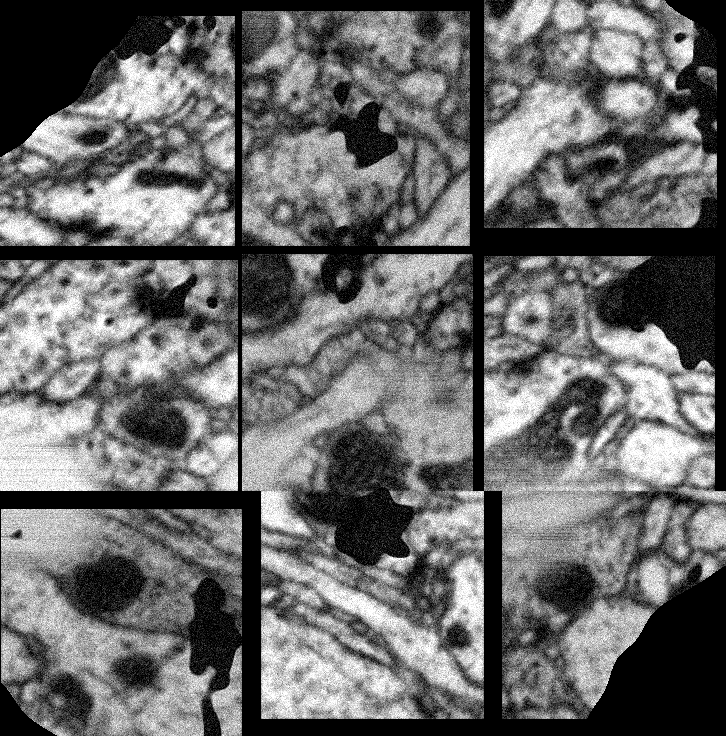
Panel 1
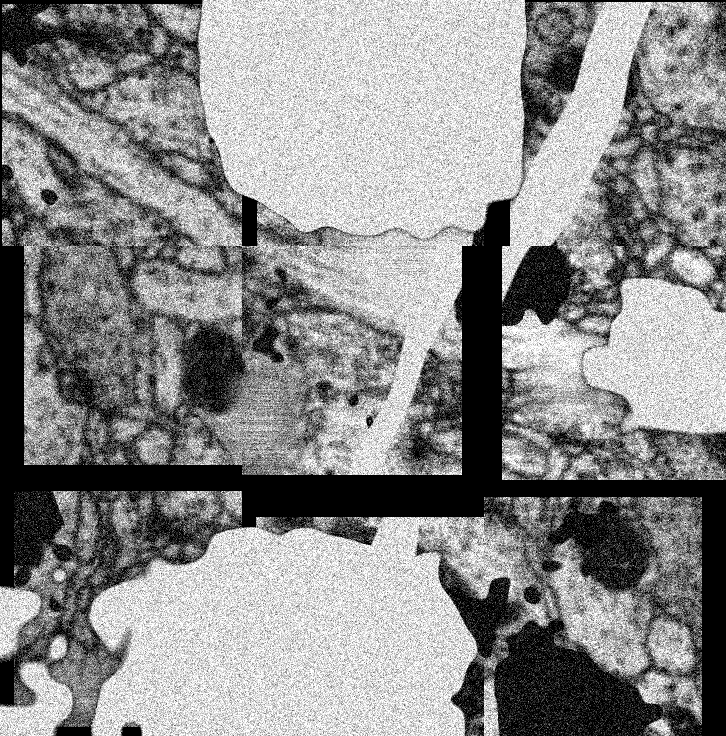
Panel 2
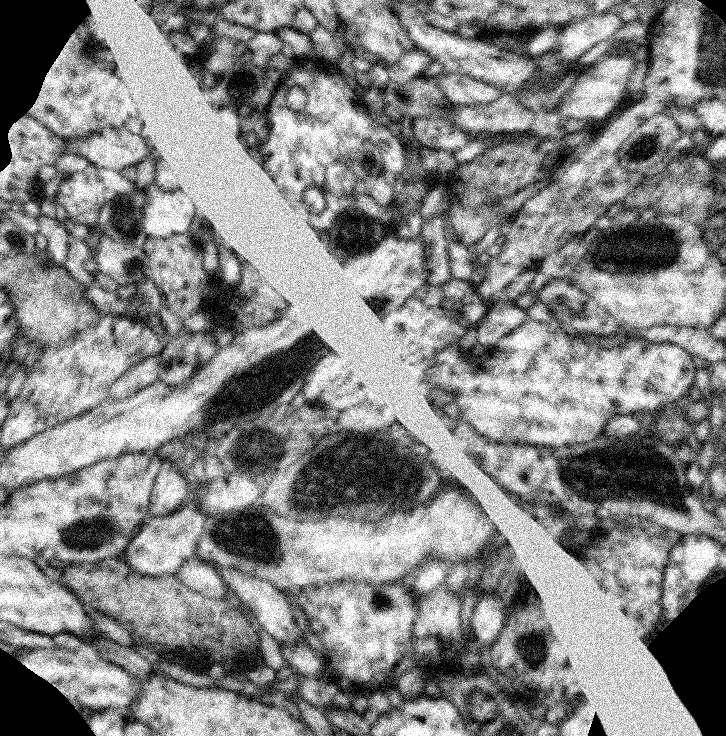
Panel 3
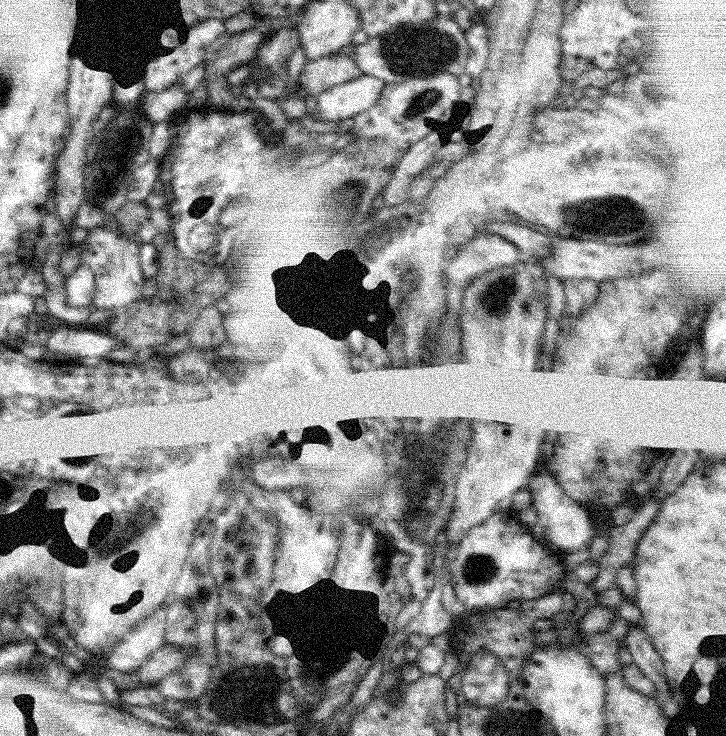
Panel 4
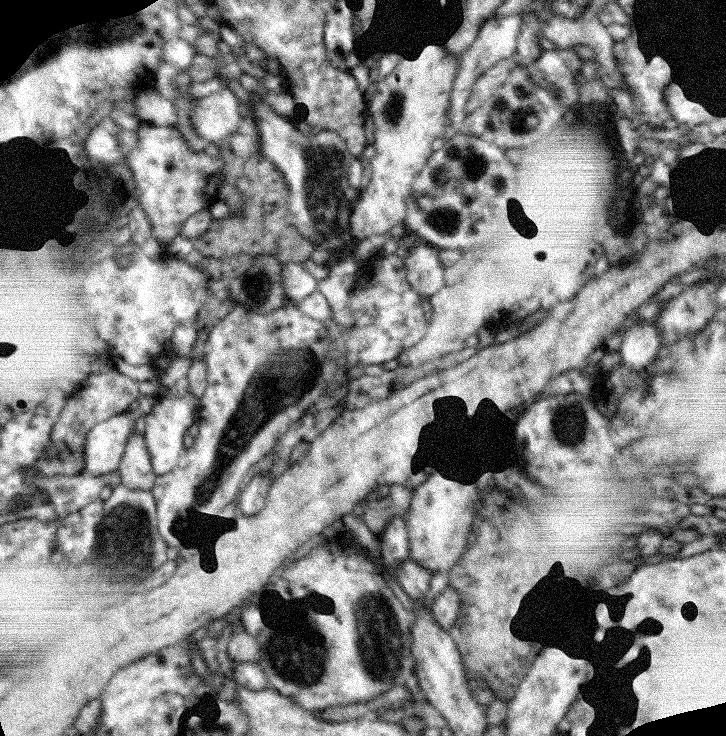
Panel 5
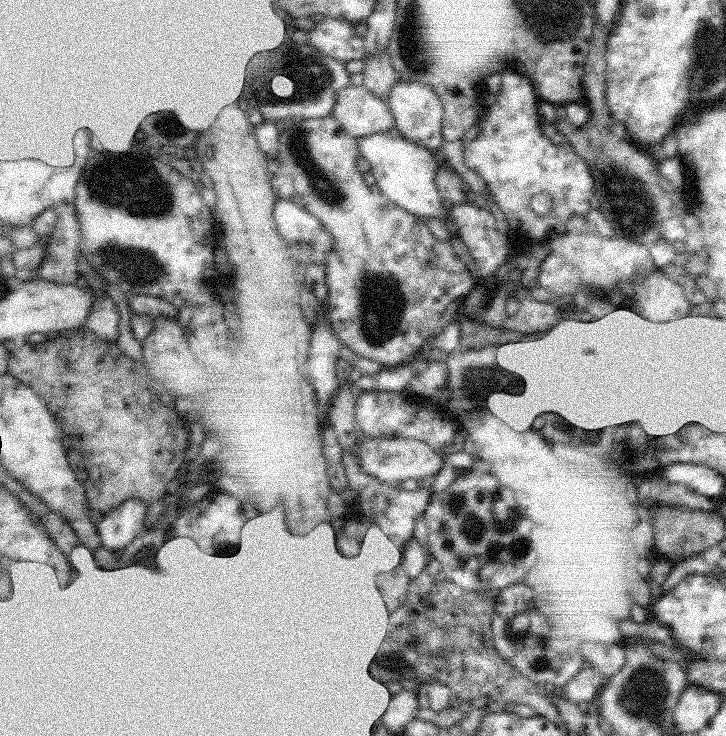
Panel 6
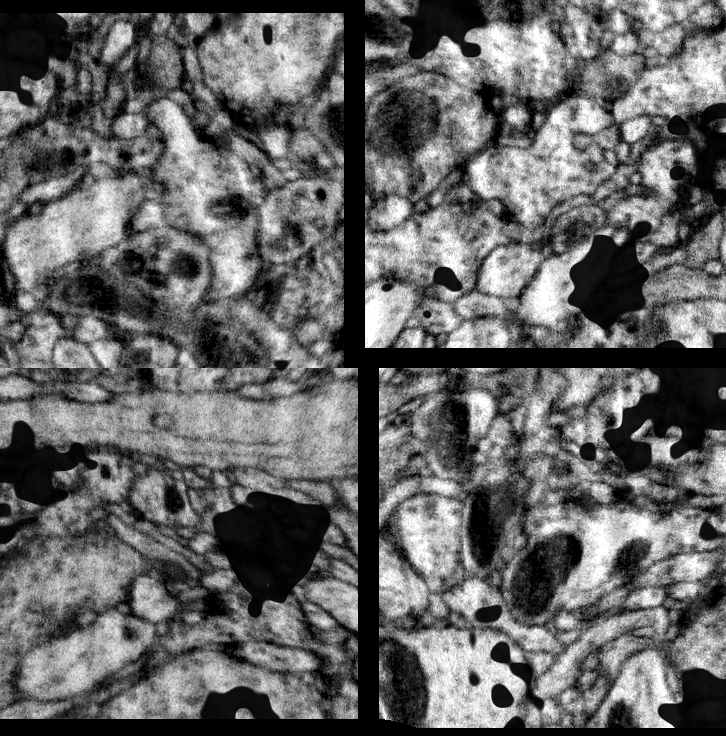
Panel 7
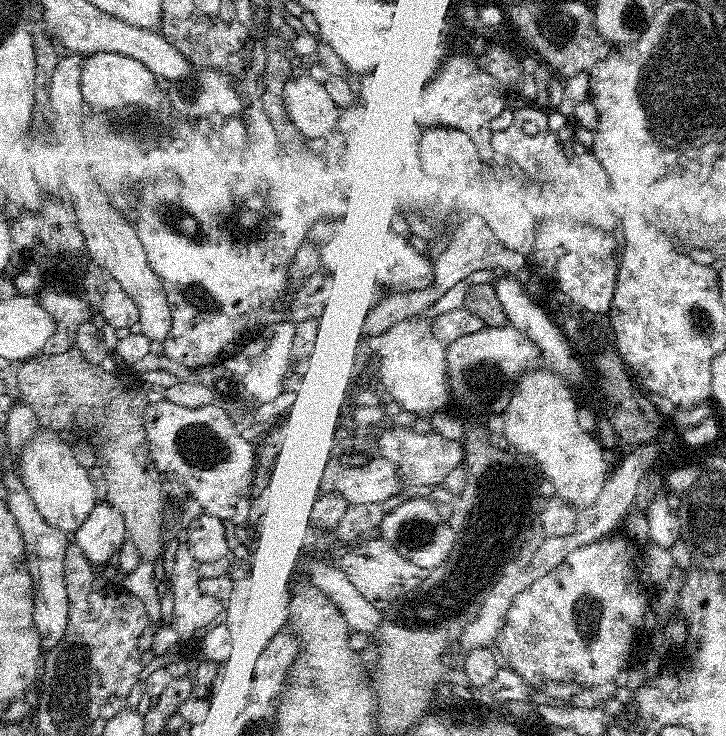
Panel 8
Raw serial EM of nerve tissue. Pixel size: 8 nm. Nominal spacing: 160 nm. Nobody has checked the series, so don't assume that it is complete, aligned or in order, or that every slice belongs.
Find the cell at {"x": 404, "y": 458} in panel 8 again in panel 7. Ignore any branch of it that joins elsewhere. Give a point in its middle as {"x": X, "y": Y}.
{"x": 37, "y": 367}

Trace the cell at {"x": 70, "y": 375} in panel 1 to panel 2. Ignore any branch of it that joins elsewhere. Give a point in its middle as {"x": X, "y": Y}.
{"x": 191, "y": 172}

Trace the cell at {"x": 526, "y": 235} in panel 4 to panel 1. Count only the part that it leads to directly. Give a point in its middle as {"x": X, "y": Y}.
{"x": 206, "y": 458}

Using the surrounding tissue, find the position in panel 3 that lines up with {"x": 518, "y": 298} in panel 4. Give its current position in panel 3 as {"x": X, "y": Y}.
{"x": 218, "y": 547}

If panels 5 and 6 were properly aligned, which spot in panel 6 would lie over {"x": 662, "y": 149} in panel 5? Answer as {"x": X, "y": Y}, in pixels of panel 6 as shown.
{"x": 431, "y": 719}

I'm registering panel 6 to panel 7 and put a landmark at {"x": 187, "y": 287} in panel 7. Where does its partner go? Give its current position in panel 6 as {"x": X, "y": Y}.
{"x": 473, "y": 559}

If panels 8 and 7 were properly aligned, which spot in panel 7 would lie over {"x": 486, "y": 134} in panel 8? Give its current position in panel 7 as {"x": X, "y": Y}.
{"x": 515, "y": 225}

